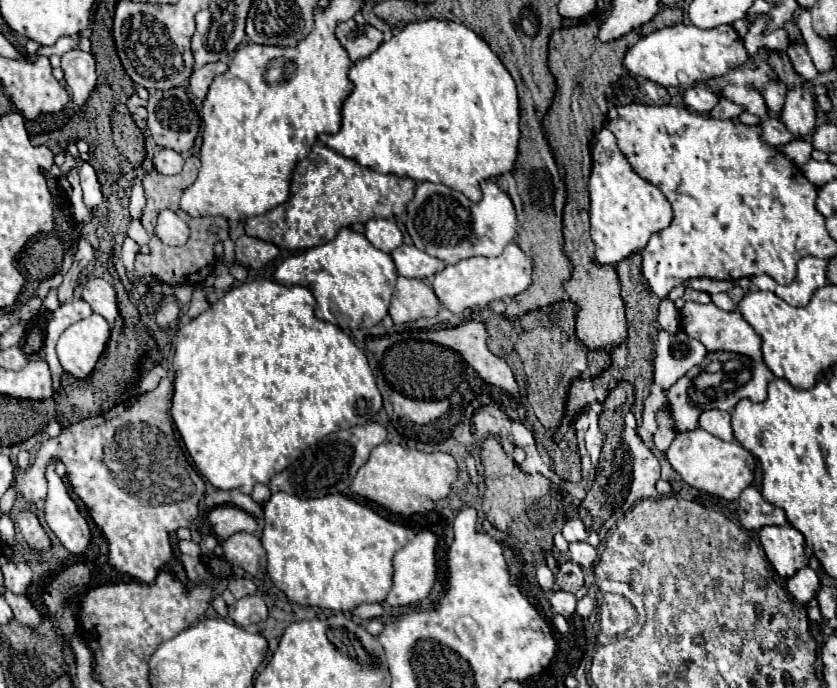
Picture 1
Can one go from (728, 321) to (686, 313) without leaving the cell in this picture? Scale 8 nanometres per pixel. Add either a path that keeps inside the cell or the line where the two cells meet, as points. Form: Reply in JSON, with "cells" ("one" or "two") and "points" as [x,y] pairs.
{"cells":"one","points":[[725,324]]}

